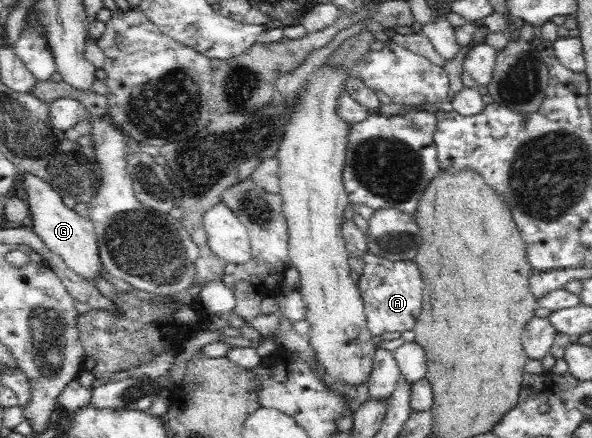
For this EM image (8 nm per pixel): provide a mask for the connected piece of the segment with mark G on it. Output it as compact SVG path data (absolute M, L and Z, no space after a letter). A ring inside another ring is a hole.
M25 173L23 188L28 196L28 206L33 222L32 230L52 253L56 253L64 260L74 273L94 283L98 277L102 276L102 260L100 260L95 225L89 219L76 214L74 209L66 207L59 190L48 185L43 179Z

